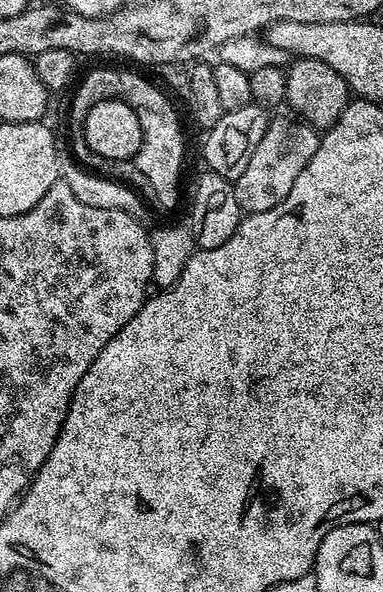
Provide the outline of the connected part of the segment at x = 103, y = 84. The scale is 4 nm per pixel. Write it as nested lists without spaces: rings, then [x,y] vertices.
[[[94,69],[82,82],[77,82],[76,88],[73,90],[74,102],[70,105],[70,129],[74,132],[74,138],[70,141],[70,149],[78,156],[78,161],[82,165],[87,165],[94,173],[103,173],[106,177],[111,177],[114,181],[127,181],[144,200],[148,203],[156,202],[156,191],[152,187],[152,183],[148,183],[148,178],[140,171],[140,167],[136,167],[133,161],[117,161],[116,159],[104,159],[104,155],[96,155],[88,147],[88,143],[81,137],[82,124],[88,115],[88,111],[92,111],[95,101],[123,101],[128,103],[128,107],[132,107],[132,111],[142,113],[142,109],[166,109],[166,113],[171,113],[175,106],[172,104],[171,98],[166,98],[152,82],[146,77],[141,77],[138,73],[133,73],[130,69]]]

